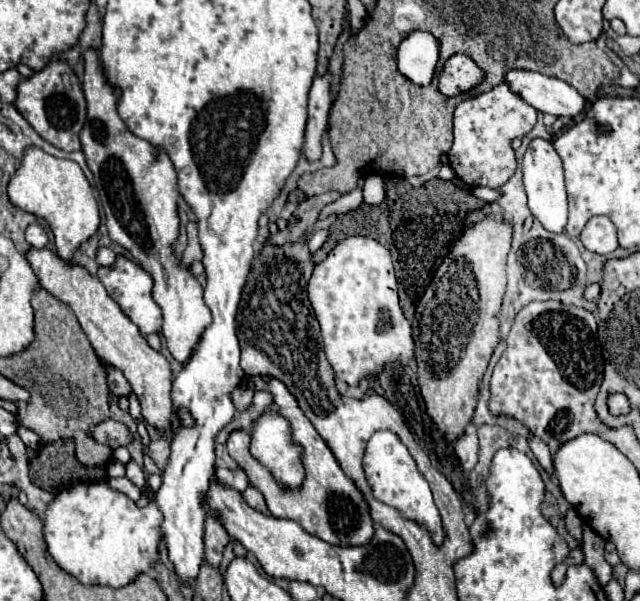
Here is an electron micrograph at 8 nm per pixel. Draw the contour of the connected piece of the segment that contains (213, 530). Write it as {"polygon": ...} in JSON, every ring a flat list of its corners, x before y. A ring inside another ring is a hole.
{"polygon":[[209,514,205,518,205,556,207,556,207,564,211,566,219,566,221,564,221,556,225,546,229,544,231,536,227,534,225,526,217,520,215,514]]}

